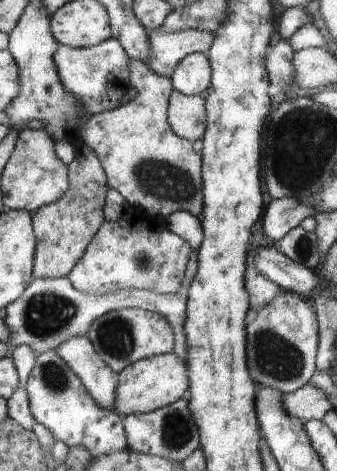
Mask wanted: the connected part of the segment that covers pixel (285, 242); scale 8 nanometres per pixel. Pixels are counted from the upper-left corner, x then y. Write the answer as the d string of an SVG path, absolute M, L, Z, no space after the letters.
M300 226L293 227L274 247L282 254L304 267L314 270L319 265L319 249L314 232L307 232Z

